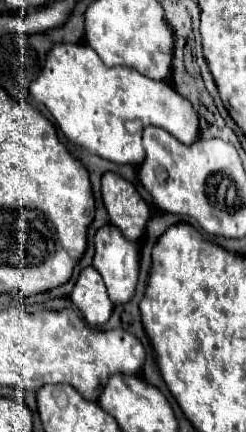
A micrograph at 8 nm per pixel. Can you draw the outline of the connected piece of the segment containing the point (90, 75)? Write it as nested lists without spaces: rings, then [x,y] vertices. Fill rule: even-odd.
[[[55,44],[47,56],[45,68],[31,84],[31,96],[35,102],[43,104],[55,118],[61,132],[77,146],[87,148],[89,152],[117,162],[117,164],[141,164],[145,160],[142,146],[142,134],[145,126],[161,126],[169,130],[183,144],[193,144],[199,138],[199,116],[197,110],[175,92],[169,82],[155,82],[147,76],[141,76],[129,68],[107,68],[97,52],[89,44]]]

